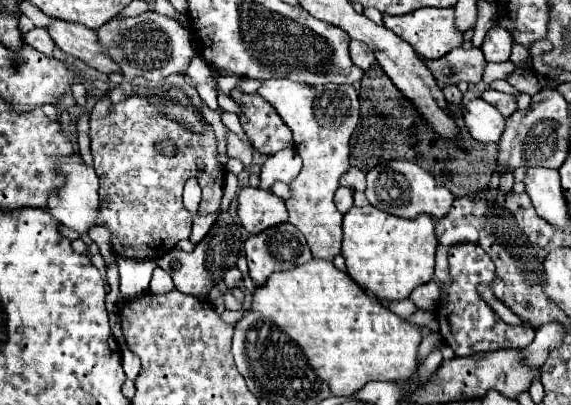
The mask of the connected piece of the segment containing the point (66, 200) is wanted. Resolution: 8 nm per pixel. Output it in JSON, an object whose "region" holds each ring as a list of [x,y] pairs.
{"region":[[[77,153],[71,159],[61,159],[61,163],[57,163],[57,171],[61,171],[61,175],[65,175],[65,187],[61,187],[61,191],[55,191],[53,195],[49,195],[47,209],[59,223],[63,223],[63,225],[75,229],[79,235],[83,235],[85,231],[89,231],[95,225],[95,215],[99,213],[97,173],[93,167],[85,165]]]}

